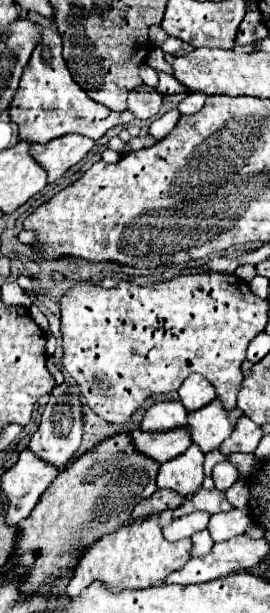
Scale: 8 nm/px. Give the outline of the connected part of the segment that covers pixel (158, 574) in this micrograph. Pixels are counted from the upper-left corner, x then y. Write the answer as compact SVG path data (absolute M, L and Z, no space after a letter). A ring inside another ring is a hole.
M149 515L143 521L133 521L109 535L99 537L83 551L79 563L73 567L73 577L67 585L67 595L79 595L95 579L103 581L113 591L161 585L173 571L181 569L191 559L191 547L193 541L189 537L175 543L167 541L159 525L159 515Z

